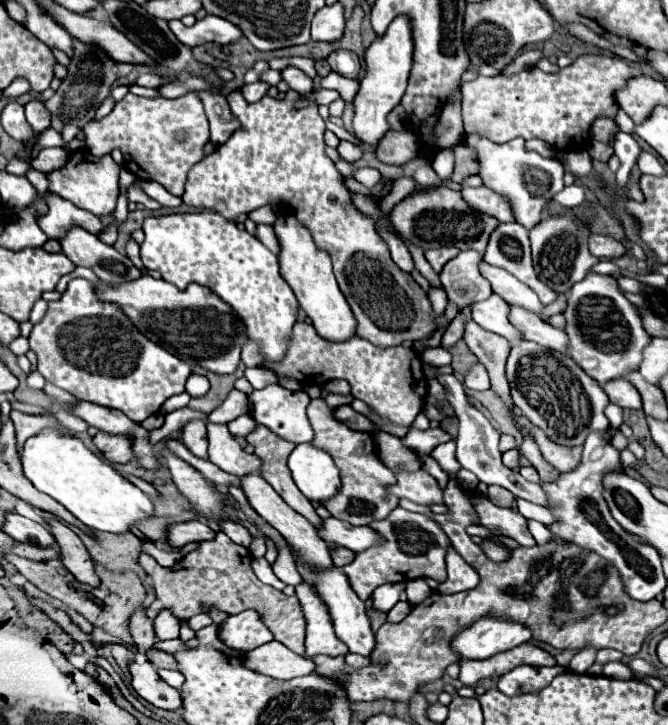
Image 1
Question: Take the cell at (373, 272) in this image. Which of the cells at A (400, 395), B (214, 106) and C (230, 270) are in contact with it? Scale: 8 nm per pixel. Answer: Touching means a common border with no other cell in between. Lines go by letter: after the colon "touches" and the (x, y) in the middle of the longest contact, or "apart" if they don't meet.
A: touches (375, 343)
B: touches (234, 119)
C: touches (220, 215)

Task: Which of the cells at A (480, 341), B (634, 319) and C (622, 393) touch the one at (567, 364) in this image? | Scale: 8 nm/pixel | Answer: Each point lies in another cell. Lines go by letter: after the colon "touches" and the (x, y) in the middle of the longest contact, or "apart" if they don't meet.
A: touches (507, 380)
B: touches (584, 370)
C: touches (605, 392)

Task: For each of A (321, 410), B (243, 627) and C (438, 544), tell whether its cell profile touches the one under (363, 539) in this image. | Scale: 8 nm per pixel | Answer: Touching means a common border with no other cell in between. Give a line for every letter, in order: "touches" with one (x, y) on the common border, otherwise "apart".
A: touches (349, 522)
B: apart
C: touches (376, 544)

